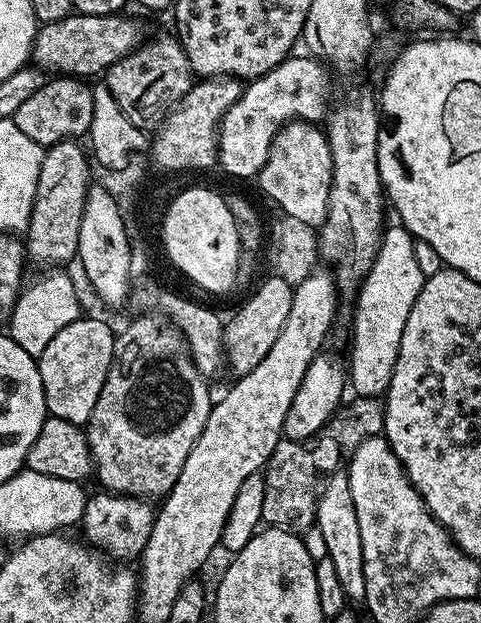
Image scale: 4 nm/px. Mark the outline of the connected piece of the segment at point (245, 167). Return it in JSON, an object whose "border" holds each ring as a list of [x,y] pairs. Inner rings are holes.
{"border":[[[312,56],[297,57],[285,58],[271,72],[252,79],[242,89],[241,98],[221,117],[217,161],[220,169],[225,169],[231,177],[256,179],[263,164],[267,164],[275,136],[288,122],[321,124],[326,121],[334,101],[330,67]]]}

